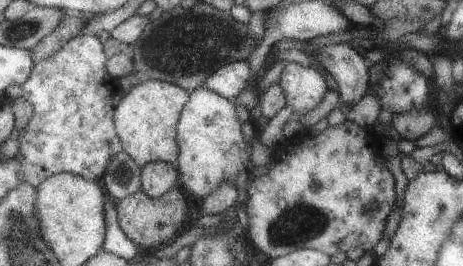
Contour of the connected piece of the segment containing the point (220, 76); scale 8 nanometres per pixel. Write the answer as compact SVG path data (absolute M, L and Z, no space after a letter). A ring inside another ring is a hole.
M237 61L222 66L205 82L203 87L223 98L233 100L250 84L254 76L247 61Z

